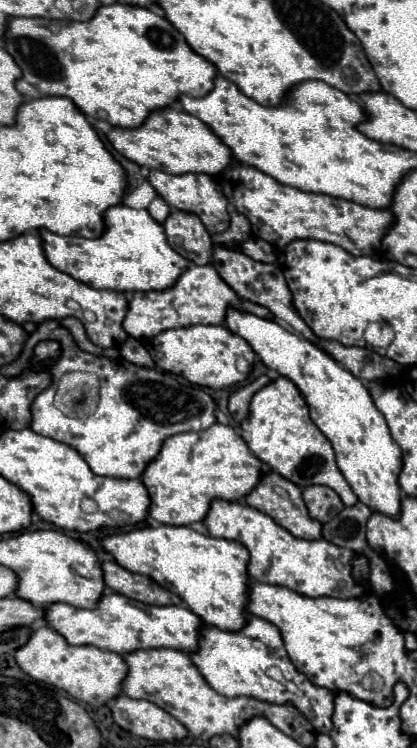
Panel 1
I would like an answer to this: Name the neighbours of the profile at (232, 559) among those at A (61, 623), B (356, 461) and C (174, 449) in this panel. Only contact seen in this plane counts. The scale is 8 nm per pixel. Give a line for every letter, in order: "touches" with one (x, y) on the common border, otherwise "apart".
A: touches (193, 612)
B: apart
C: touches (176, 525)

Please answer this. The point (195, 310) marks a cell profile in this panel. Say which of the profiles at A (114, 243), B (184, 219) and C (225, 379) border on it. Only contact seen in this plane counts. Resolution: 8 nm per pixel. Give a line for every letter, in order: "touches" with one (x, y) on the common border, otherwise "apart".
A: touches (164, 288)
B: touches (200, 265)
C: touches (183, 326)

